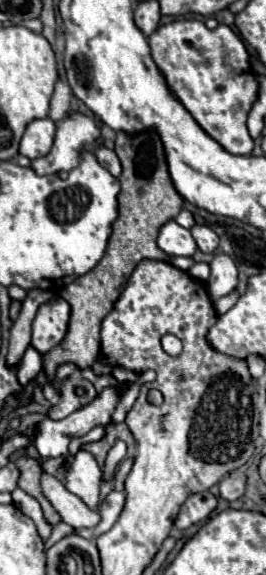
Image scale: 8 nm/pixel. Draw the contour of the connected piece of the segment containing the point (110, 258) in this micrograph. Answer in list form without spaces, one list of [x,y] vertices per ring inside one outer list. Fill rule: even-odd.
[[[145,131],[137,135],[117,133],[115,153],[123,165],[123,173],[119,177],[121,181],[119,217],[113,223],[113,233],[111,233],[105,257],[99,261],[99,265],[91,269],[87,275],[63,287],[61,291],[61,297],[71,305],[71,321],[69,321],[65,339],[43,357],[43,371],[47,375],[47,381],[55,379],[57,367],[63,361],[73,361],[79,369],[87,369],[97,361],[101,321],[113,311],[117,297],[121,297],[121,289],[125,289],[133,269],[143,259],[171,261],[171,257],[157,247],[157,233],[161,225],[177,217],[177,213],[181,211],[183,199],[175,191],[169,179],[159,135],[153,131]]]

